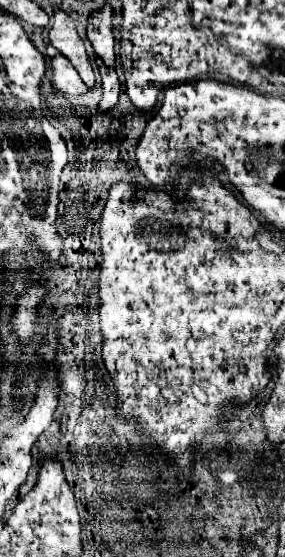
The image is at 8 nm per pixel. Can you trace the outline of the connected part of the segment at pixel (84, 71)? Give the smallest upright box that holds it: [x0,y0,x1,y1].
[50,26,94,86]

